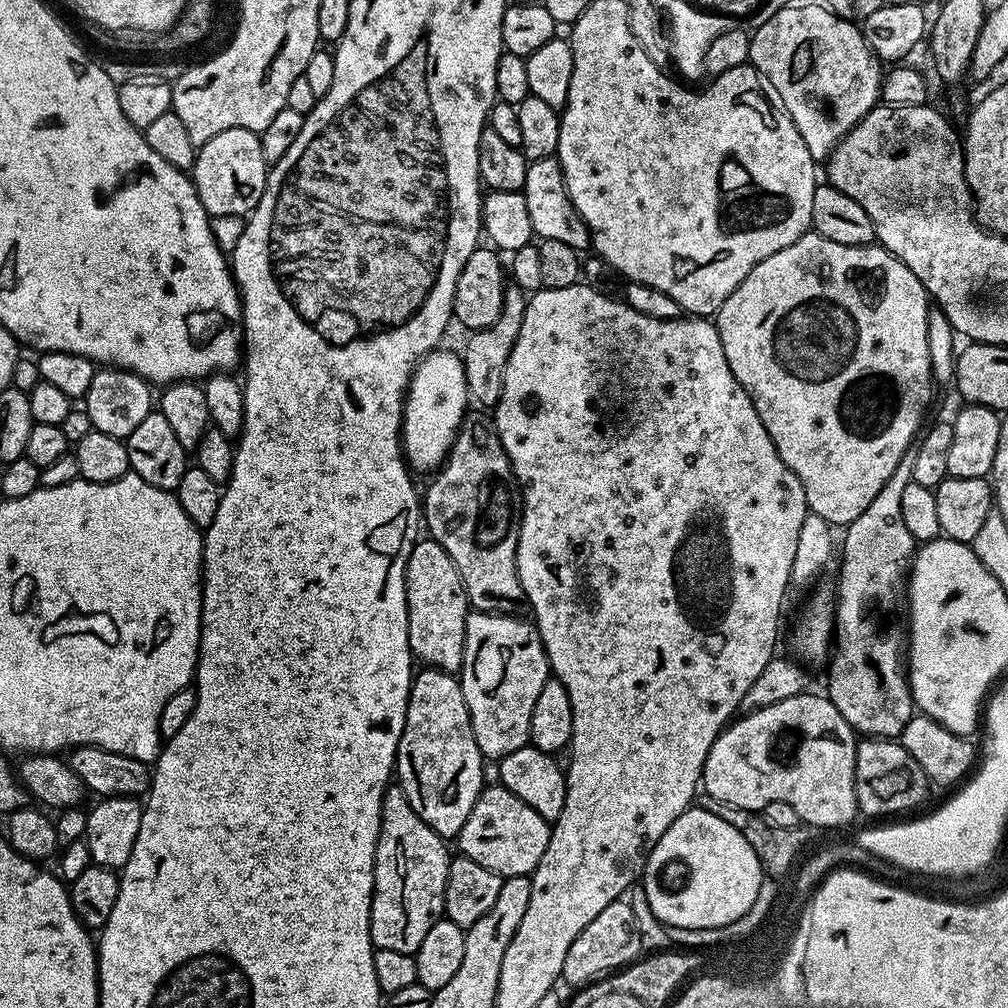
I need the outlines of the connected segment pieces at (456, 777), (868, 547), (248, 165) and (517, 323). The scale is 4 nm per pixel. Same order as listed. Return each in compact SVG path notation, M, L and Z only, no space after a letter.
M424 666L421 669L412 677L394 776L418 818L440 836L456 838L486 787L486 761L478 750L478 742L474 742L474 730L459 679L440 668Z
M915 447L902 454L902 462L890 474L890 482L878 490L874 502L843 529L844 553L840 556L840 581L834 587L834 647L826 665L828 699L838 706L838 714L846 718L853 732L864 738L898 738L906 730L906 722L914 715L912 691L908 685L908 632L902 613L906 608L906 577L918 547L918 541L906 530L902 519L902 493L914 478Z
M235 128L222 130L222 134L210 138L210 142L199 145L196 163L192 165L190 175L209 217L226 214L247 217L262 198L269 171L270 165L262 158L259 135Z
M509 283L504 290L502 310L494 322L485 328L477 328L467 333L468 341L464 344L462 359L468 395L476 400L484 410L495 409L498 398L502 394L502 378L506 370L506 362L510 362L510 350L514 350L514 342L518 342L518 330L522 330L522 318L526 318L528 296L516 284Z

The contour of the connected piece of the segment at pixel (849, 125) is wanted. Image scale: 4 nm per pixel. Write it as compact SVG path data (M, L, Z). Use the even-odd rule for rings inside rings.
M792 2L787 8L778 9L761 28L751 33L748 60L766 81L774 96L776 91L775 99L779 107L794 122L798 134L802 134L802 142L806 142L806 150L810 150L817 162L827 161L832 151L850 134L850 130L854 130L854 126L858 126L866 118L871 108L881 103L880 85L884 83L885 69L881 60L870 50L861 25L838 18L838 14L834 14L820 2Z

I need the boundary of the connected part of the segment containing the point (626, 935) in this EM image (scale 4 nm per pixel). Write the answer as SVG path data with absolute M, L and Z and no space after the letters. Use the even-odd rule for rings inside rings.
M621 898L610 902L578 938L574 938L570 950L566 950L566 962L562 962L563 983L587 986L597 980L615 974L628 967L641 955L640 930L636 924L635 907Z

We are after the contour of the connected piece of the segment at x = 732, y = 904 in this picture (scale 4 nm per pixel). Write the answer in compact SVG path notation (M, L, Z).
M698 806L687 808L662 834L662 838L648 855L642 873L646 908L653 912L660 923L668 928L688 928L694 931L704 928L720 928L738 922L754 905L758 892L765 887L766 873L760 864L754 846L730 826L730 822L702 810Z

